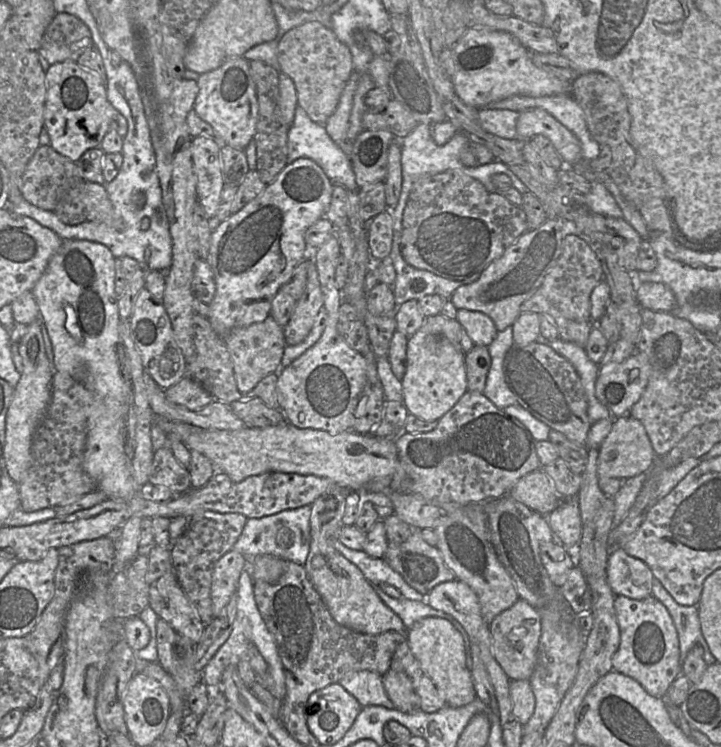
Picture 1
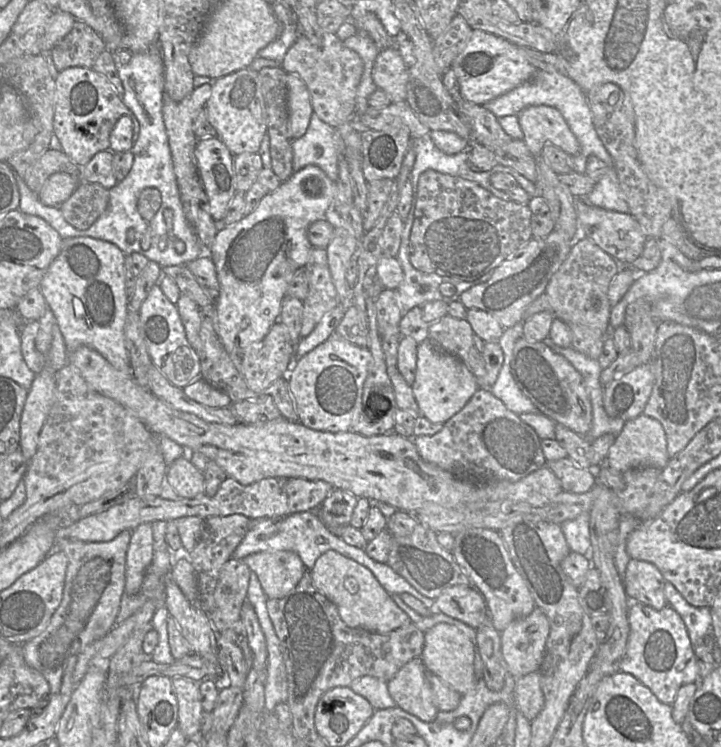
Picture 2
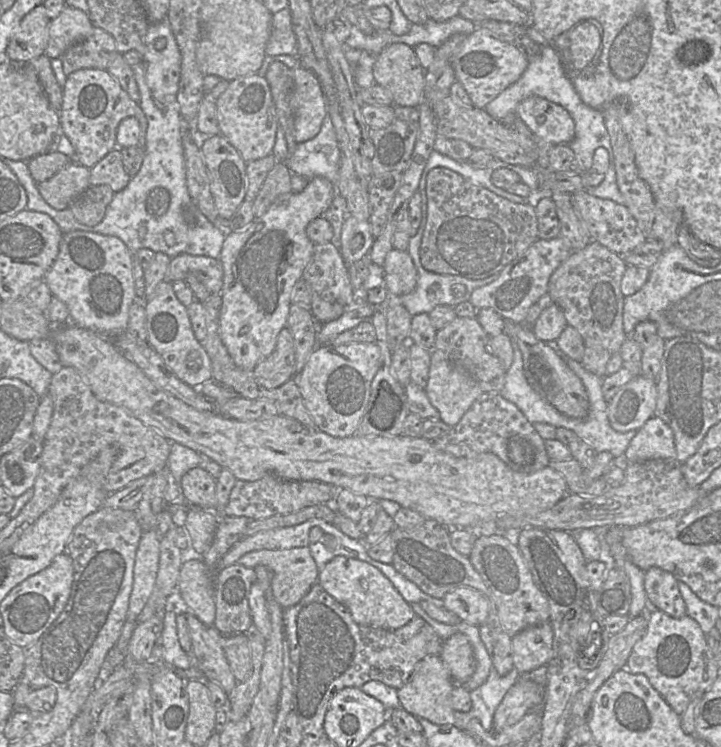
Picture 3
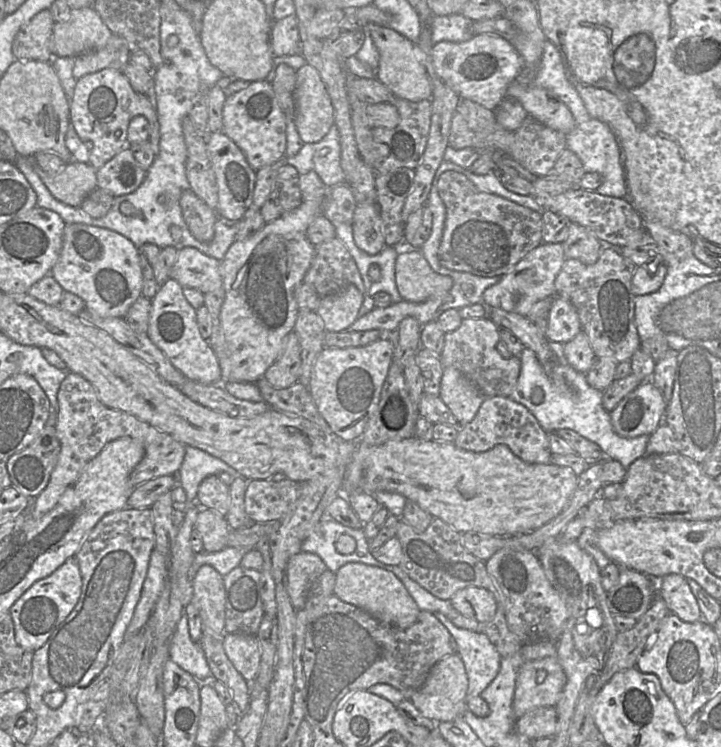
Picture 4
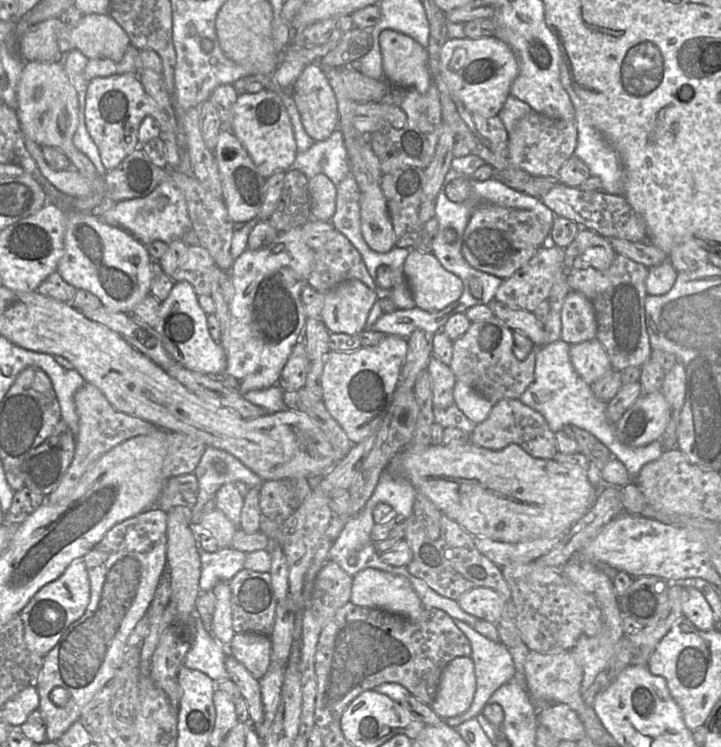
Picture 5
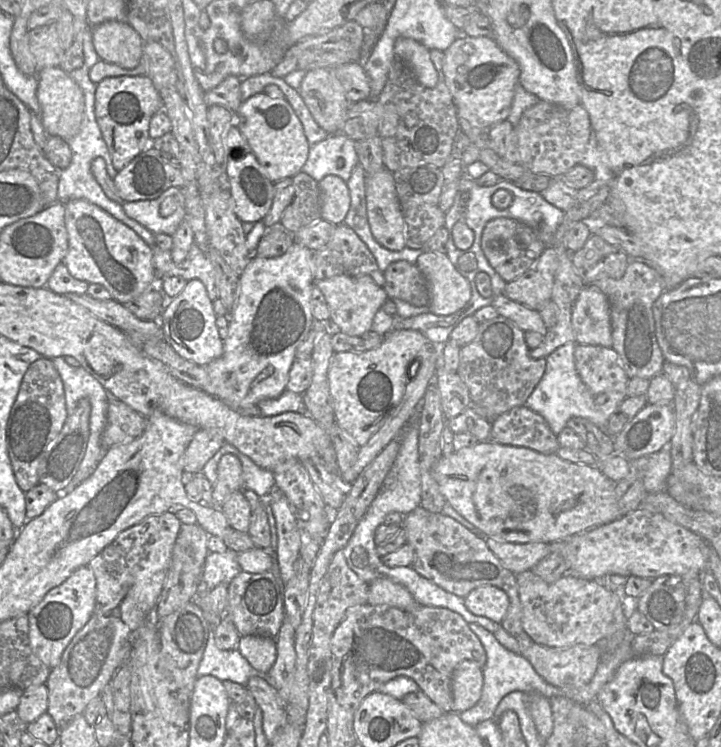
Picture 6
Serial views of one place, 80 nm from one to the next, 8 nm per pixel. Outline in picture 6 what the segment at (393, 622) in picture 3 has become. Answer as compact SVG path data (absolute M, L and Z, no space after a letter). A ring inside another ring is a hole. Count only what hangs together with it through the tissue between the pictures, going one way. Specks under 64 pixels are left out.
M387 578L373 580L368 585L369 605L387 605L402 610L413 610L419 607L405 587Z

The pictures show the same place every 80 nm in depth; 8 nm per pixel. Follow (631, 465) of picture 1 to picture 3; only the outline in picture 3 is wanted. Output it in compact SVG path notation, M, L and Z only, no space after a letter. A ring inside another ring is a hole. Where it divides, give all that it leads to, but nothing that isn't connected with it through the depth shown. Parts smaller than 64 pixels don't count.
M651 417L636 431L624 453L627 463L650 459L675 459L676 449L671 427L658 417Z

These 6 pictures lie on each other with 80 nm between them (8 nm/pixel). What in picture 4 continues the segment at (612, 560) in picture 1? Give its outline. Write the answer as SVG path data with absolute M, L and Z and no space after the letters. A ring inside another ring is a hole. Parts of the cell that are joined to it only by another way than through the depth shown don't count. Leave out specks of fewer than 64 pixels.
M669 574L656 579L656 597L662 598L670 614L684 622L701 621L701 611L689 584L681 575Z

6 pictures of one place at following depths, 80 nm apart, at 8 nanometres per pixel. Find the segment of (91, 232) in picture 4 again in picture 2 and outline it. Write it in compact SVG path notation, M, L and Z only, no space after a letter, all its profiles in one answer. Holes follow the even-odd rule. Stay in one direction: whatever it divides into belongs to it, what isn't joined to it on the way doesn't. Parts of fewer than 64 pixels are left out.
M91 237L62 240L61 249L46 270L39 289L55 317L68 353L80 346L99 352L115 369L130 375L124 325L128 314L125 254L114 244Z

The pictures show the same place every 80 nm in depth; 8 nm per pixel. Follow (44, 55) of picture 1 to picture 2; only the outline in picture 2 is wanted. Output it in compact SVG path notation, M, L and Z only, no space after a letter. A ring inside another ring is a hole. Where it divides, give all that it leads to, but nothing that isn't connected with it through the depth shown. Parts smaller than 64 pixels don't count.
M77 20L72 30L49 52L58 71L70 67L92 68L98 56L106 51L106 45L101 36L89 25Z

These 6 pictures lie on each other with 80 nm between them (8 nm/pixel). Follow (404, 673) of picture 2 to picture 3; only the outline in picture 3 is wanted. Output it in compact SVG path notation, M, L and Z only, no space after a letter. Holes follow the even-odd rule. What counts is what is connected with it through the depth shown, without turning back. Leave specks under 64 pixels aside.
M438 655L427 656L417 664L408 681L397 689L399 706L415 717L422 717L429 722L453 725L455 710L449 704L449 696L455 685L456 683L441 657Z

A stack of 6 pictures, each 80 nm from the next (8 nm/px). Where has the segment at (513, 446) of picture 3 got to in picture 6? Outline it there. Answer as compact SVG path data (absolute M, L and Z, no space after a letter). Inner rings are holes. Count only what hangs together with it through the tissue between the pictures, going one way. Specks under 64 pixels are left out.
M525 405L493 419L487 441L526 447L543 454L556 453L559 448L557 435L546 420Z

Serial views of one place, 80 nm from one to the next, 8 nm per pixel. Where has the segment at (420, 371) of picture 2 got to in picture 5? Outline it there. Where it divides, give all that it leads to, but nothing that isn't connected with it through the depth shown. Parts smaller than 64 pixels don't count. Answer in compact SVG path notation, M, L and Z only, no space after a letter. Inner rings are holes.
M456 381L453 389L454 405L472 422L478 424L484 421L493 404L477 393L467 384Z

